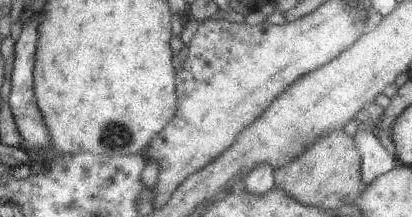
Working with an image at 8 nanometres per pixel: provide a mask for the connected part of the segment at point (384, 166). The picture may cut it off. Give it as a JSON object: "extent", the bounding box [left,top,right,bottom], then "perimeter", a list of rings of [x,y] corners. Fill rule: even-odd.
{"extent":[351,126,396,184],"perimeter":[[[357,126],[351,138],[359,154],[362,184],[369,184],[373,178],[396,166],[394,155],[385,150],[373,130],[363,130]]]}

